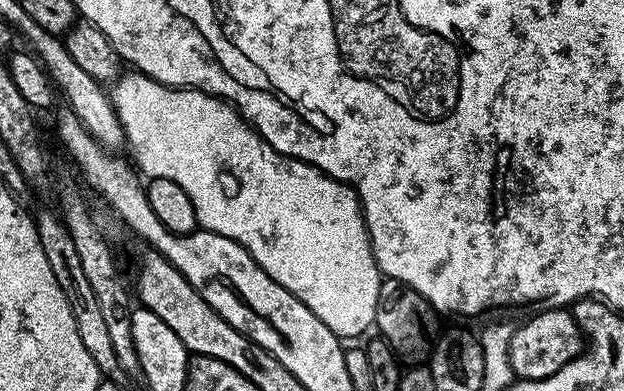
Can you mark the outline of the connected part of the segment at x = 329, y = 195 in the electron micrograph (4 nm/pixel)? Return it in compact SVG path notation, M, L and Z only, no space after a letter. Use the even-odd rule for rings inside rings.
M130 70L113 81L112 99L126 135L126 144L128 149L130 148L131 154L129 153L129 155L132 157L137 171L143 177L172 178L172 182L176 182L176 186L182 187L184 194L188 194L188 198L192 198L196 218L205 231L224 234L224 238L232 238L236 242L240 242L240 246L244 246L248 250L248 254L252 254L254 261L269 276L276 282L280 282L280 286L284 286L284 290L288 290L293 296L300 298L300 302L304 302L304 306L308 306L308 310L312 310L312 314L316 314L316 318L320 318L320 322L324 322L324 326L328 326L328 330L332 330L339 338L358 336L361 332L368 331L369 328L371 331L376 314L376 302L384 277L378 270L378 263L374 261L374 248L370 245L366 217L362 214L362 204L358 200L358 193L350 185L343 184L340 180L334 180L304 160L294 160L291 156L280 154L255 128L250 127L250 123L238 113L238 109L234 105L227 104L217 96L199 92L196 88L169 88L167 84L156 82L151 76L144 76L137 70Z

